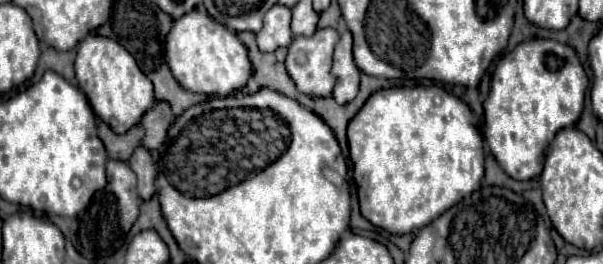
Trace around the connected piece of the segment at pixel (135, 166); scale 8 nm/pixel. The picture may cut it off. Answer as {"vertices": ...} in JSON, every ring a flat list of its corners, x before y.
{"vertices":[[138,146,128,164,130,164,130,168,134,170,134,174,138,178,138,194,144,200,150,200,154,196,154,192,156,192,156,188,154,188,156,168,154,168,150,152,144,146]]}

